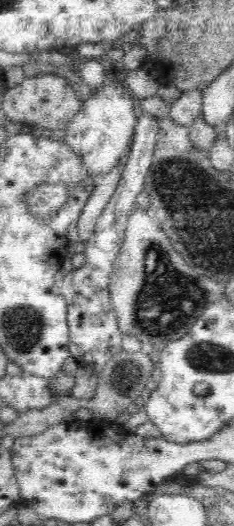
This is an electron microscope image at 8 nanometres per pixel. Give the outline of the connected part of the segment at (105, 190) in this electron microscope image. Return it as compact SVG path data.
M125 155L115 169L111 169L109 173L99 175L99 177L95 177L93 189L88 197L88 201L81 216L75 222L78 229L78 241L88 242L89 237L93 235L97 220L103 214L107 203L111 201L111 196L120 182L120 177L122 176L127 160L128 155Z

